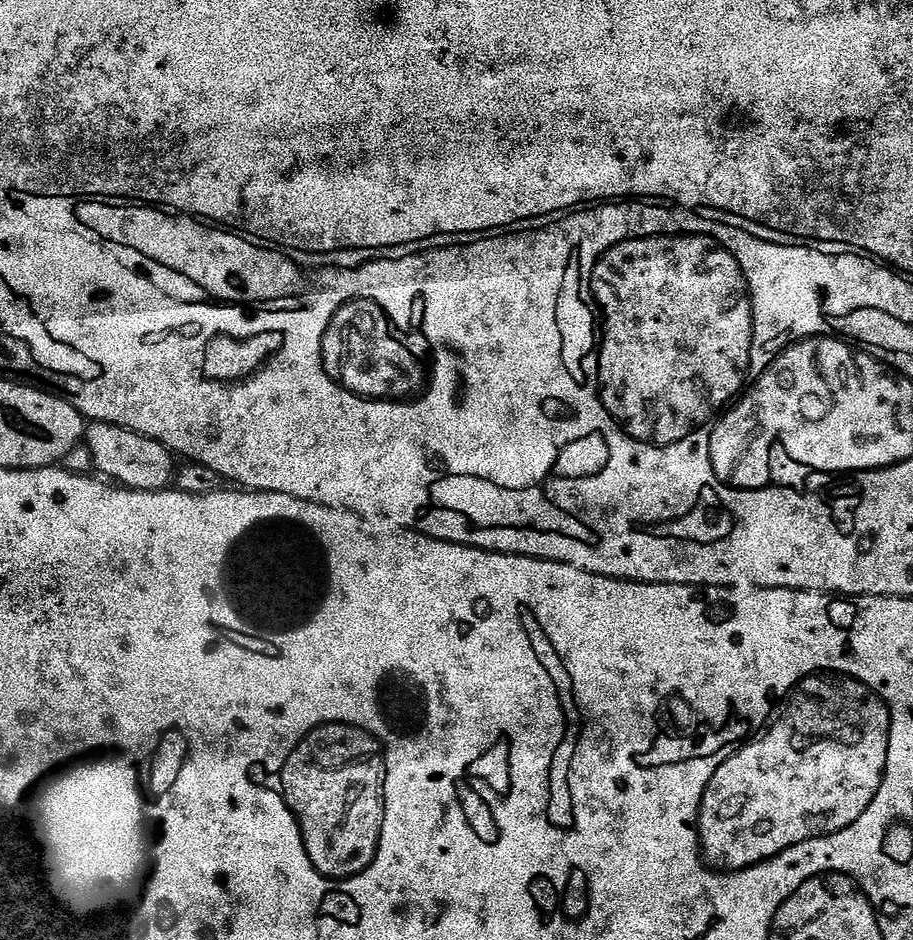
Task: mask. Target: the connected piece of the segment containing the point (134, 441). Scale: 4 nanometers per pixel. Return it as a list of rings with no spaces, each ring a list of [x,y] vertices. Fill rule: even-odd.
[[[92,422],[87,425],[83,443],[87,444],[90,454],[94,454],[95,471],[117,485],[133,488],[139,492],[159,492],[173,483],[173,453],[157,440],[151,440],[138,435],[137,432],[106,422]]]

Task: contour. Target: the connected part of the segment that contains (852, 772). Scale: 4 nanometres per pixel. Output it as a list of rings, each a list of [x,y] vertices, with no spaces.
[[[808,668],[808,672],[800,672],[788,688],[772,688],[764,700],[764,712],[751,724],[748,732],[736,740],[732,752],[712,768],[712,776],[704,780],[704,788],[700,788],[700,800],[696,800],[696,813],[686,826],[692,832],[692,840],[696,840],[696,861],[700,868],[708,872],[708,876],[744,876],[744,872],[756,872],[756,868],[764,868],[764,864],[772,864],[772,860],[780,860],[792,852],[792,848],[804,848],[804,844],[816,844],[816,840],[832,840],[832,836],[844,836],[844,832],[856,828],[864,816],[868,816],[868,808],[876,804],[881,790],[888,780],[888,760],[892,760],[894,734],[896,732],[896,716],[892,716],[892,704],[888,700],[880,700],[876,688],[868,684],[856,672],[848,672],[844,668]]]

